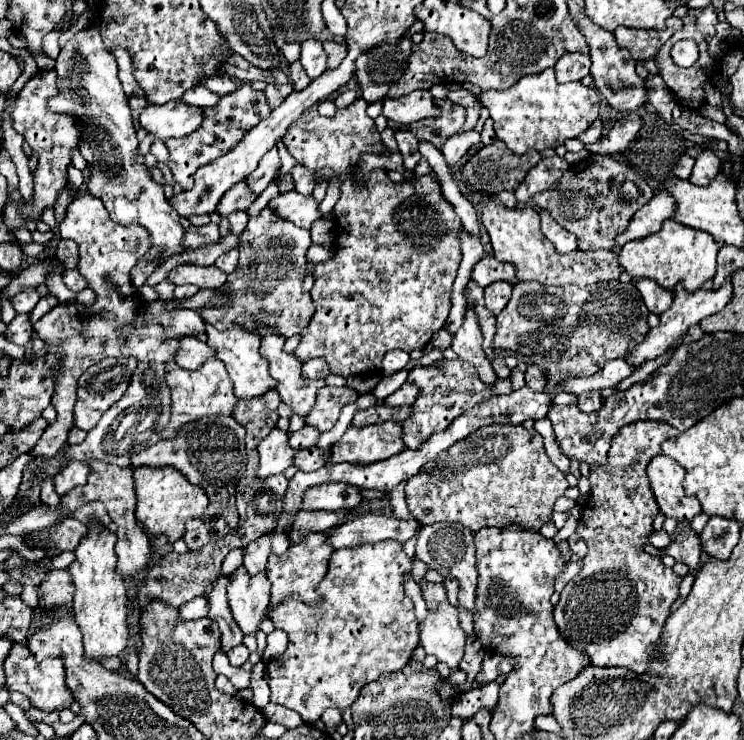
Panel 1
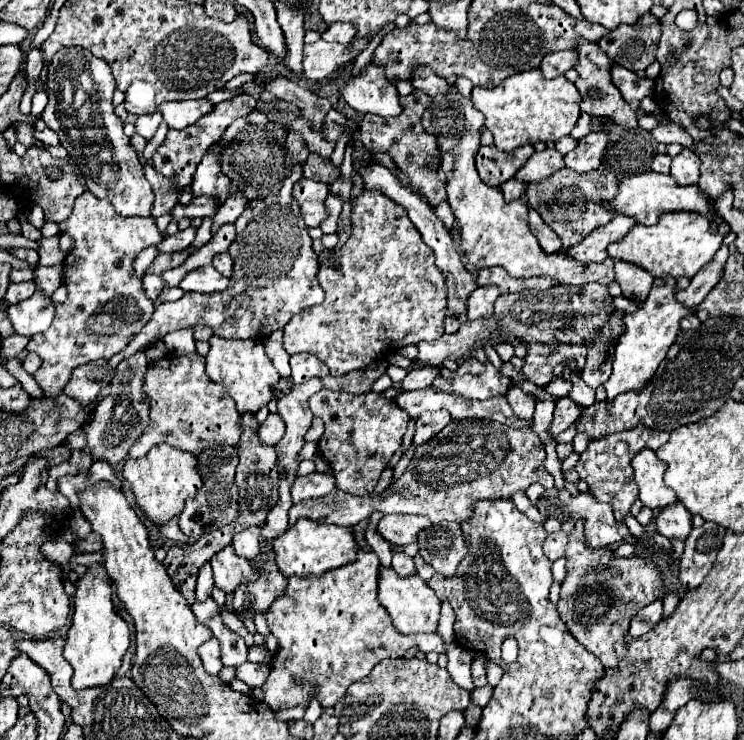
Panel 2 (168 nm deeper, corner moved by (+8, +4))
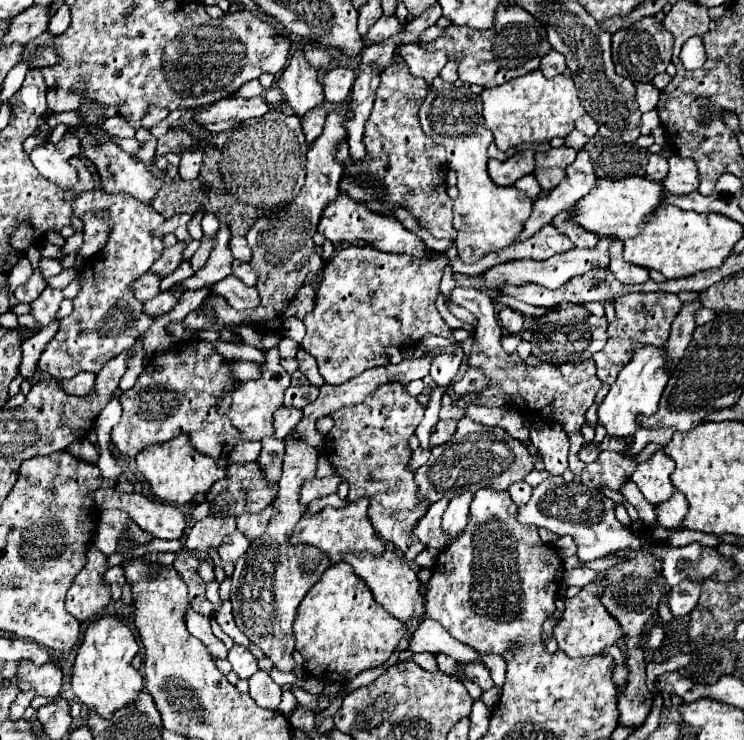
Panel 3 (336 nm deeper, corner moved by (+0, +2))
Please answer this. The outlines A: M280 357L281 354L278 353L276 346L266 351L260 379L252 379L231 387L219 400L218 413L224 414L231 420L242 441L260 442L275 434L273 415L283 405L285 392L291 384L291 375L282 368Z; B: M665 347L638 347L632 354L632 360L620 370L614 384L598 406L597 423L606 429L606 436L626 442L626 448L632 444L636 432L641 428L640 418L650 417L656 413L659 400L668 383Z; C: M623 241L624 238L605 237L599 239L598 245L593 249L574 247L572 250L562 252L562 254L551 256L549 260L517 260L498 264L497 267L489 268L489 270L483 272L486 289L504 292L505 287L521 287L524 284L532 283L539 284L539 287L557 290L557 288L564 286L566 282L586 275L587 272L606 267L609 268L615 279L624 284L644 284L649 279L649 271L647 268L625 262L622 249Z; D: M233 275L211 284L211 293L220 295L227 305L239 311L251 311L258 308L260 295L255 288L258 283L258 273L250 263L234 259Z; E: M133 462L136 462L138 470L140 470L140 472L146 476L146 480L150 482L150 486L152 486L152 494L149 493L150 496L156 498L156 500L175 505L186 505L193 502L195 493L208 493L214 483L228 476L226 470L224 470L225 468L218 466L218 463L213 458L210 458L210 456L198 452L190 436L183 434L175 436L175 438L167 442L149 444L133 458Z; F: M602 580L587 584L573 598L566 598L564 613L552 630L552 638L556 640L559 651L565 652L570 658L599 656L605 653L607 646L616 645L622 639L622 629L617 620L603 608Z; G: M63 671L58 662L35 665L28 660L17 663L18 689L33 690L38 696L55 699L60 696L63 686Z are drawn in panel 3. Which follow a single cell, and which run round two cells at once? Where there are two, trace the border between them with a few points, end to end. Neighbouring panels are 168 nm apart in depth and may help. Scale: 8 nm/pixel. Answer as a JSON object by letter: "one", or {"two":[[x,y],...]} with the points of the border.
{"A":"one","B":"one","C":{"two":[[617,239],[613,239],[608,244],[607,266]]},"D":{"two":[[232,275],[235,275],[247,285],[255,286]]},"E":"one","F":"one","G":"one"}

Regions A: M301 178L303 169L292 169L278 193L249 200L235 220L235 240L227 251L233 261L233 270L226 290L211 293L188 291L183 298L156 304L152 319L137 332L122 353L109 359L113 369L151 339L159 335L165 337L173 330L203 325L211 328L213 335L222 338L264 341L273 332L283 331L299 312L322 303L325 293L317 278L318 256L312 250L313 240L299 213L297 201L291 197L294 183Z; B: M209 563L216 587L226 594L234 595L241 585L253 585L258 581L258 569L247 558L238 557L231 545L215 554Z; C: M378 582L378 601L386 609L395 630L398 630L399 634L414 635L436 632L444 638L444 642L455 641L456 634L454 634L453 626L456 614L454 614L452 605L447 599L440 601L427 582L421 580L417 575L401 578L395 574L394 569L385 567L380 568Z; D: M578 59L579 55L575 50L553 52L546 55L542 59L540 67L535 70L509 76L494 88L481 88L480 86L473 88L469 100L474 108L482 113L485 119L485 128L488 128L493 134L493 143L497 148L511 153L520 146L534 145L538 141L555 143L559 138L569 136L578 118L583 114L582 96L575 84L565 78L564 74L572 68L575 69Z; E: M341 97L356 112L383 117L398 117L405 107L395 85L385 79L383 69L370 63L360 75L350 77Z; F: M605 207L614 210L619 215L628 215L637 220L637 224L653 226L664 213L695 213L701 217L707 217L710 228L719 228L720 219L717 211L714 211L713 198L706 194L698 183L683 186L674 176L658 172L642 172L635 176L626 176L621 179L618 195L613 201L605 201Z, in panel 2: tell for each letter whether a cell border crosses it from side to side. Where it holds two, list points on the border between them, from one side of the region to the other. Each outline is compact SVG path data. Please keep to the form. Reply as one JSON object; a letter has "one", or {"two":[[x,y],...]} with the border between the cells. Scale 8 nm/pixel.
{"A":"one","B":"one","C":{"two":[[441,601],[439,616],[436,631]]},"D":{"two":[[539,68],[546,78],[563,76]]},"E":"one","F":"one"}

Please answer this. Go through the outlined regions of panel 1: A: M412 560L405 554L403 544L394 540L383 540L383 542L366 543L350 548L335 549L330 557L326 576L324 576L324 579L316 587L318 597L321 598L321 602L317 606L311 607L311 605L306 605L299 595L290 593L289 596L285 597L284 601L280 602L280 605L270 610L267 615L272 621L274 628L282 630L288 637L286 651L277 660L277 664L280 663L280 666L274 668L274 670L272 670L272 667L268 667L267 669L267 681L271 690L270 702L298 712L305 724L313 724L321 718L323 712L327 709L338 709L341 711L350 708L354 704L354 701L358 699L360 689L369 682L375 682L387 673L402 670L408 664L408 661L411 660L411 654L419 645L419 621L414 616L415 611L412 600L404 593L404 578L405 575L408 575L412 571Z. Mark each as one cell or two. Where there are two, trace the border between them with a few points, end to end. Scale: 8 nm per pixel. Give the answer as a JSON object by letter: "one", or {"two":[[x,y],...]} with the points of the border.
{"A":"one"}

